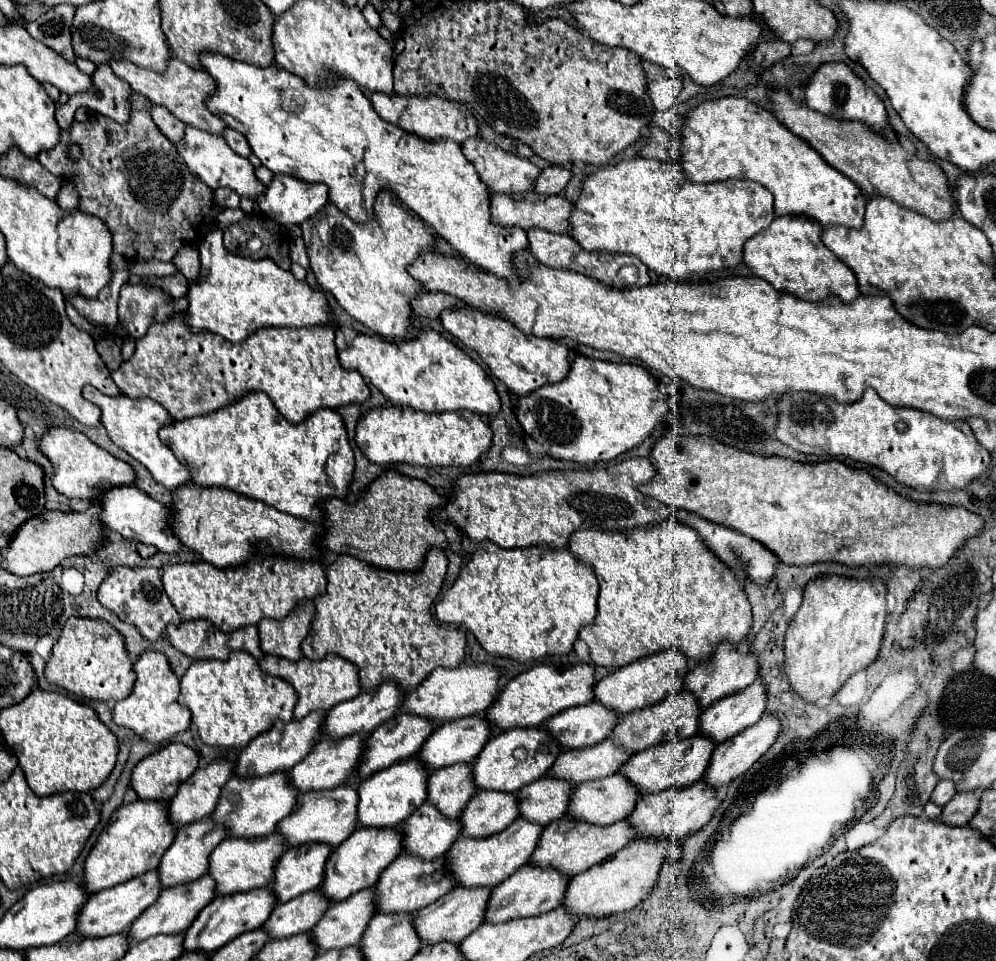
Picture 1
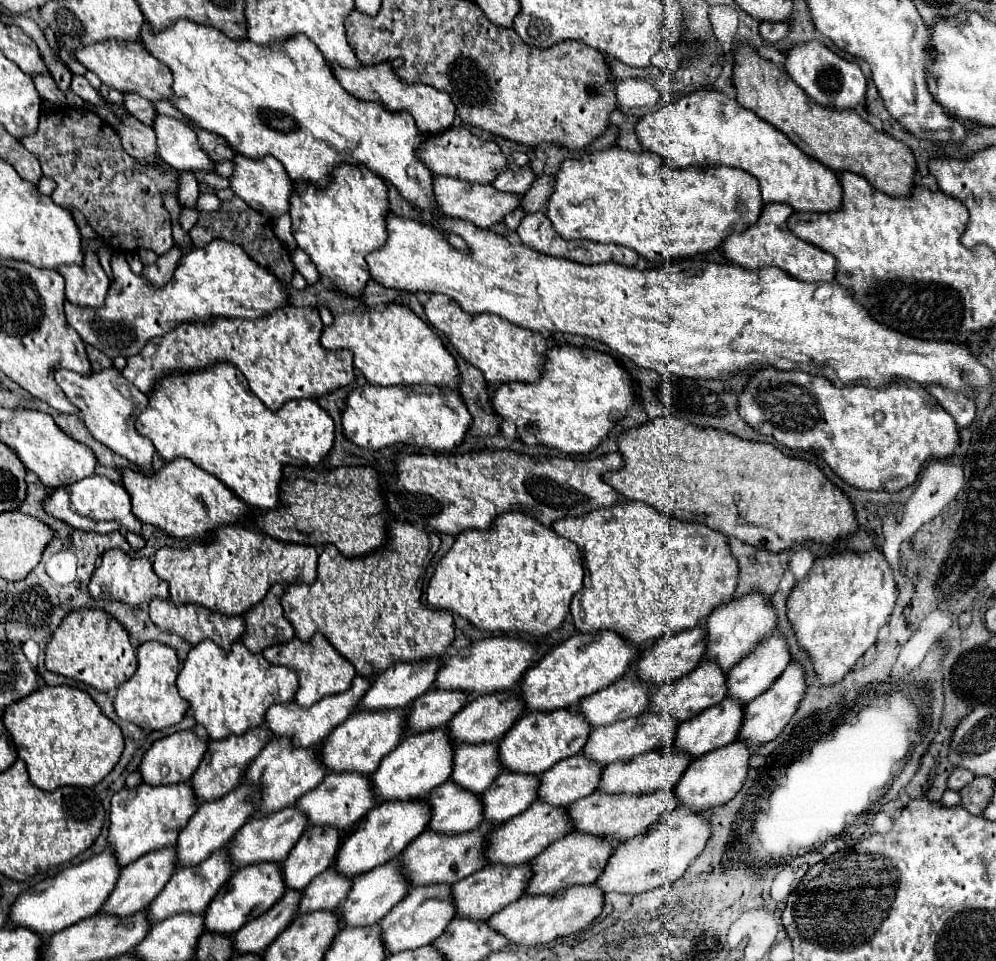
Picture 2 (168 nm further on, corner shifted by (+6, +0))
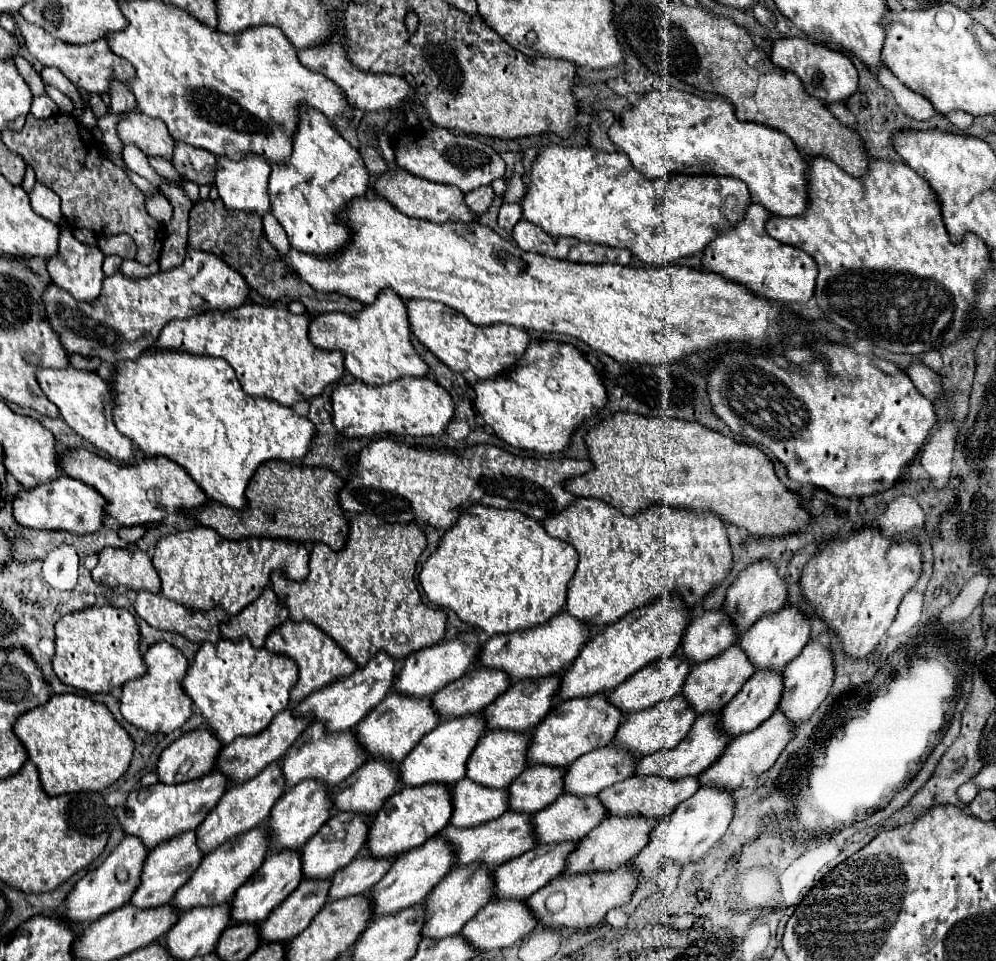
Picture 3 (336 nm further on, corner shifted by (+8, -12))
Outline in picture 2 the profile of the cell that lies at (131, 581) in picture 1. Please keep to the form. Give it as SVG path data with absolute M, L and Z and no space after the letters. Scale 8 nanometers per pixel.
M109 550L103 554L99 568L95 568L91 582L89 582L89 594L93 598L103 598L103 600L115 600L131 610L145 608L151 604L151 600L169 600L169 586L165 580L157 578L157 574L151 568L149 558L133 558L121 550Z

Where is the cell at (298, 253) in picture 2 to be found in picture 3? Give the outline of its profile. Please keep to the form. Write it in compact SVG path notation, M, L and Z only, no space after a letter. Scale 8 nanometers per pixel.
M243 304L239 308L225 310L225 312L211 310L211 312L203 312L199 316L191 316L189 320L171 320L161 330L157 346L161 350L187 350L191 354L225 358L237 372L237 378L247 394L275 400L281 406L293 406L299 400L311 400L313 396L321 394L327 384L339 380L345 372L343 354L339 350L321 350L309 342L309 338L307 338L309 320L311 318L307 314L295 316L283 308L261 306L261 304Z

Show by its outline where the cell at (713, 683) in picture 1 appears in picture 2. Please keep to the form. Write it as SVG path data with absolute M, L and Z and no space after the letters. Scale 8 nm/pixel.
M747 594L741 600L731 600L713 610L707 618L707 646L705 646L705 660L715 662L723 672L729 672L737 662L747 658L759 642L771 636L775 628L775 610L771 604L759 594Z

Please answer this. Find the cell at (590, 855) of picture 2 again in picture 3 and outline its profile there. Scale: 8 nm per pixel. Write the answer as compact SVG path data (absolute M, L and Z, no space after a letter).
M605 818L597 828L593 828L587 838L583 838L575 852L567 858L565 874L591 872L591 870L615 870L621 864L633 860L649 842L649 830L659 820L655 818Z

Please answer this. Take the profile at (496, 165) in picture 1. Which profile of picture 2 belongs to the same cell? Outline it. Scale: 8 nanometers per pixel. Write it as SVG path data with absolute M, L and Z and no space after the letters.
M449 128L441 134L435 136L427 136L425 146L419 148L419 158L431 166L431 170L439 176L453 176L471 184L491 184L499 170L507 170L507 158L505 154L499 150L499 146L491 140L481 140L477 136L473 136L467 128Z

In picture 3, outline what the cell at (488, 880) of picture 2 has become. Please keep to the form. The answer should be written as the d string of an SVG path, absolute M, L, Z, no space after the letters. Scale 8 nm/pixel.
M573 842L573 846L535 846L533 850L503 862L501 866L497 866L495 870L495 900L499 898L519 898L525 900L531 894L535 894L541 886L545 886L547 882L551 882L553 878L557 878L561 874L561 870L565 870L565 854L569 854L569 850L575 850L577 842Z

